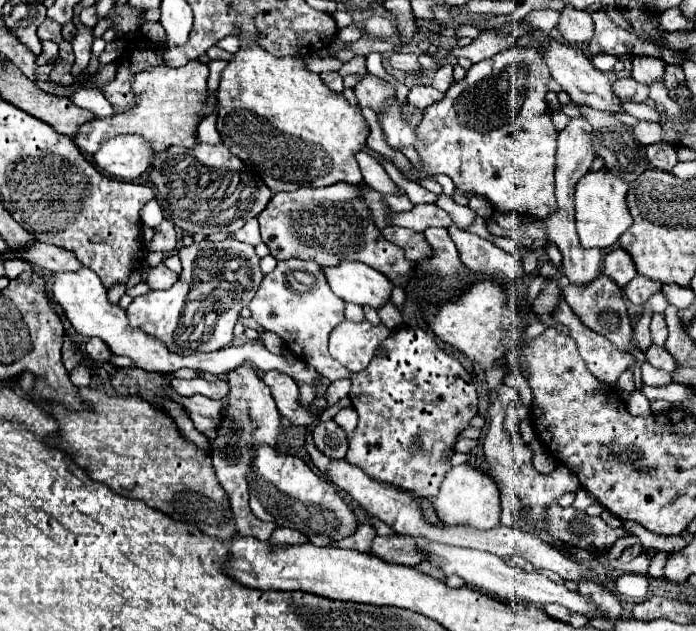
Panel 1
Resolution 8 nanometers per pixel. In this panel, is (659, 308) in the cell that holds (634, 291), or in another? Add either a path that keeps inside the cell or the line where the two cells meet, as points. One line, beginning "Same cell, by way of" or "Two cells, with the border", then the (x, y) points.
Two cells, with the border (644, 306), (651, 296), (654, 296), (657, 292), (661, 291)

